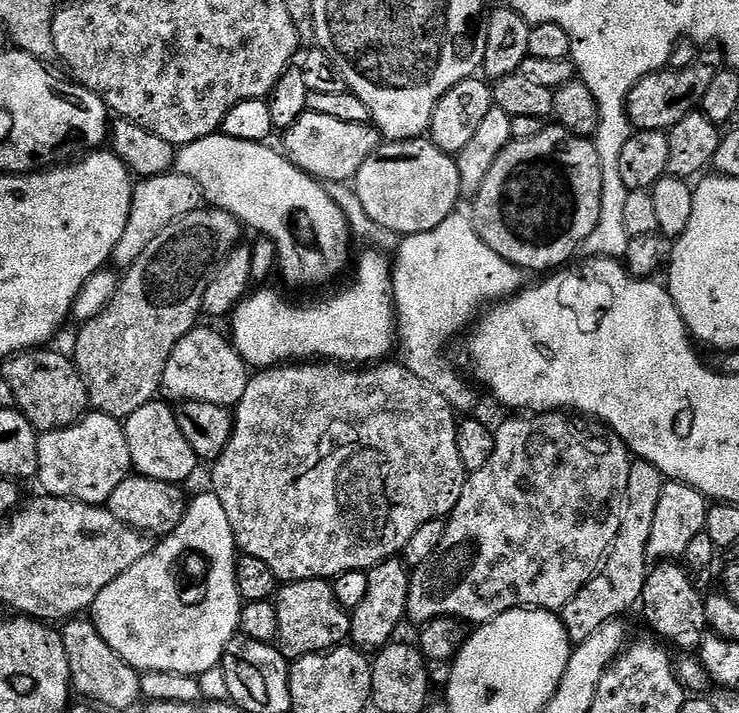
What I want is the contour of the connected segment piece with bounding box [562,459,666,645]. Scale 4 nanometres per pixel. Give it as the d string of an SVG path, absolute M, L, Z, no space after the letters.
M632 460L630 478L626 478L626 503L622 522L618 526L618 538L614 538L602 561L602 567L592 577L592 581L562 610L564 629L573 645L586 642L590 634L594 634L609 620L623 617L623 612L641 603L643 586L650 571L650 530L654 527L654 514L658 511L658 498L665 483L666 477L650 462Z

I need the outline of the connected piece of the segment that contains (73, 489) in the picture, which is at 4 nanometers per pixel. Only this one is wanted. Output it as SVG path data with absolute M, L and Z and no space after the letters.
M92 410L78 423L71 424L68 428L60 428L57 432L43 433L38 439L38 470L35 479L40 480L41 486L44 487L41 489L49 496L104 506L107 505L110 494L118 490L118 486L132 471L130 446L126 442L123 423L113 416Z

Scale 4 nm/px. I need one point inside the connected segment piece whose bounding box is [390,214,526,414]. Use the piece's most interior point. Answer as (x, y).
(443, 278)

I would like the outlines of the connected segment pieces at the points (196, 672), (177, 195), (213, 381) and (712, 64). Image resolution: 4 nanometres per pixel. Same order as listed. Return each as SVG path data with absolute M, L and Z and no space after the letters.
M205 490L201 496L196 496L193 500L191 497L180 525L169 536L163 537L153 547L152 552L146 554L146 558L142 558L142 562L134 562L134 566L130 566L130 570L126 570L118 578L114 578L114 582L110 582L110 586L106 586L106 590L102 590L102 594L98 594L98 598L93 602L90 609L90 619L96 626L96 632L107 642L110 650L114 650L128 665L141 674L145 672L169 672L183 676L203 677L203 672L208 672L211 668L215 669L223 660L226 646L237 635L240 626L242 601L236 589L237 559L238 549L234 532L230 526L230 520L226 518L226 512L222 510L222 504L218 502L216 493Z
M175 170L166 173L165 176L141 179L133 187L130 218L126 222L126 230L122 230L122 238L118 238L118 246L114 250L111 263L117 264L117 269L127 270L131 264L138 262L138 258L142 258L142 250L146 250L146 246L154 242L159 232L166 230L166 226L170 226L180 217L197 211L201 204L200 188L194 182L194 178L186 178Z
M197 326L174 346L162 374L160 392L168 402L197 400L232 410L242 394L246 394L249 379L250 369L231 343L225 337L223 340L214 329Z
M708 50L704 60L697 59L695 62L685 63L683 67L673 70L661 70L651 72L642 82L638 82L630 90L627 100L624 102L623 111L626 120L638 132L667 132L669 128L678 126L686 114L697 111L700 107L702 94L706 94L710 82L714 82L721 63L722 56L719 51Z

